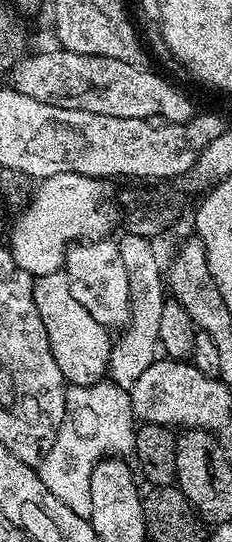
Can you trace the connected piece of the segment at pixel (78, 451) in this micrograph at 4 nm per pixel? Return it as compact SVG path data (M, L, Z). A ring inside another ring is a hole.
M110 380L91 384L72 384L64 391L64 419L58 436L38 463L42 484L78 516L91 519L90 476L100 461L109 456L128 456L136 444L132 395Z

